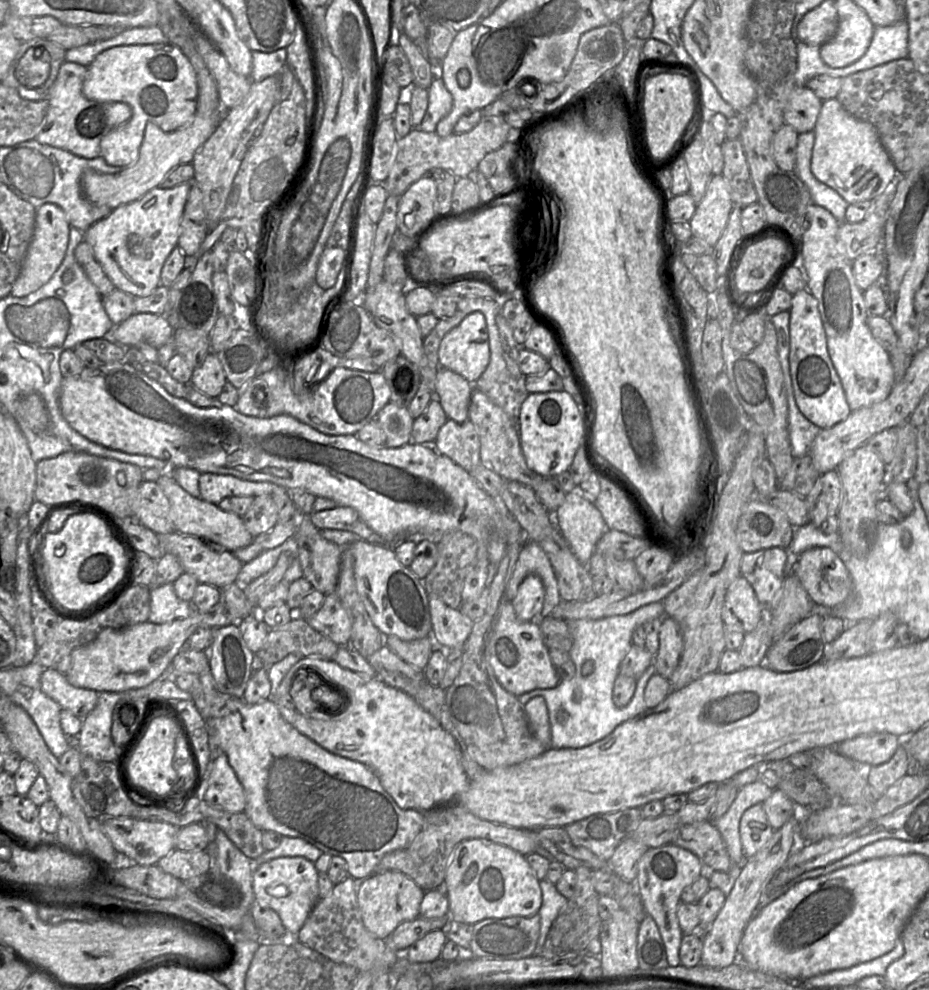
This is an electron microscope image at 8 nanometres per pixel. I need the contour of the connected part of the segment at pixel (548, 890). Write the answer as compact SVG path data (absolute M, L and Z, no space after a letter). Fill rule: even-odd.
M546 878L540 880L540 888L542 891L542 904L538 912L540 915L540 934L534 952L538 955L541 955L542 947L553 921L568 902L568 899L557 890L556 885Z

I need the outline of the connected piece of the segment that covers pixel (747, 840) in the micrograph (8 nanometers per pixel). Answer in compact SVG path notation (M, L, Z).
M763 804L748 808L742 815L739 834L746 858L753 857L771 840L775 830L770 825Z

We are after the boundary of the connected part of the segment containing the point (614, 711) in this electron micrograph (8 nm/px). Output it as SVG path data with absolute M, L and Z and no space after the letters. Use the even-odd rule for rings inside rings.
M652 602L626 614L610 616L598 620L567 621L574 637L569 652L575 664L575 676L571 680L561 681L551 689L535 689L518 697L522 707L534 697L545 699L551 728L550 748L583 748L610 735L616 727L643 713L647 708L644 699L646 686L656 674L654 662L637 680L635 693L625 707L618 708L613 700L613 688L619 675L620 664L632 646L635 629L649 621L665 616L662 602Z

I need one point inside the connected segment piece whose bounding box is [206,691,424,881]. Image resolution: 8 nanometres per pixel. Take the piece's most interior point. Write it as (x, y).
(293, 786)

